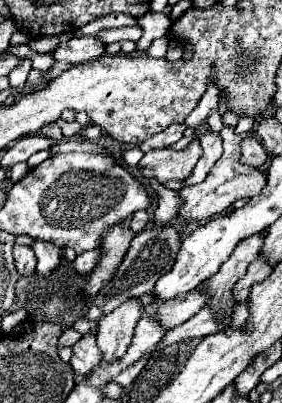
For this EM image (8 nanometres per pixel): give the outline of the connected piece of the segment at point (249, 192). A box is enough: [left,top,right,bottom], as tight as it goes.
[178,125,266,221]

